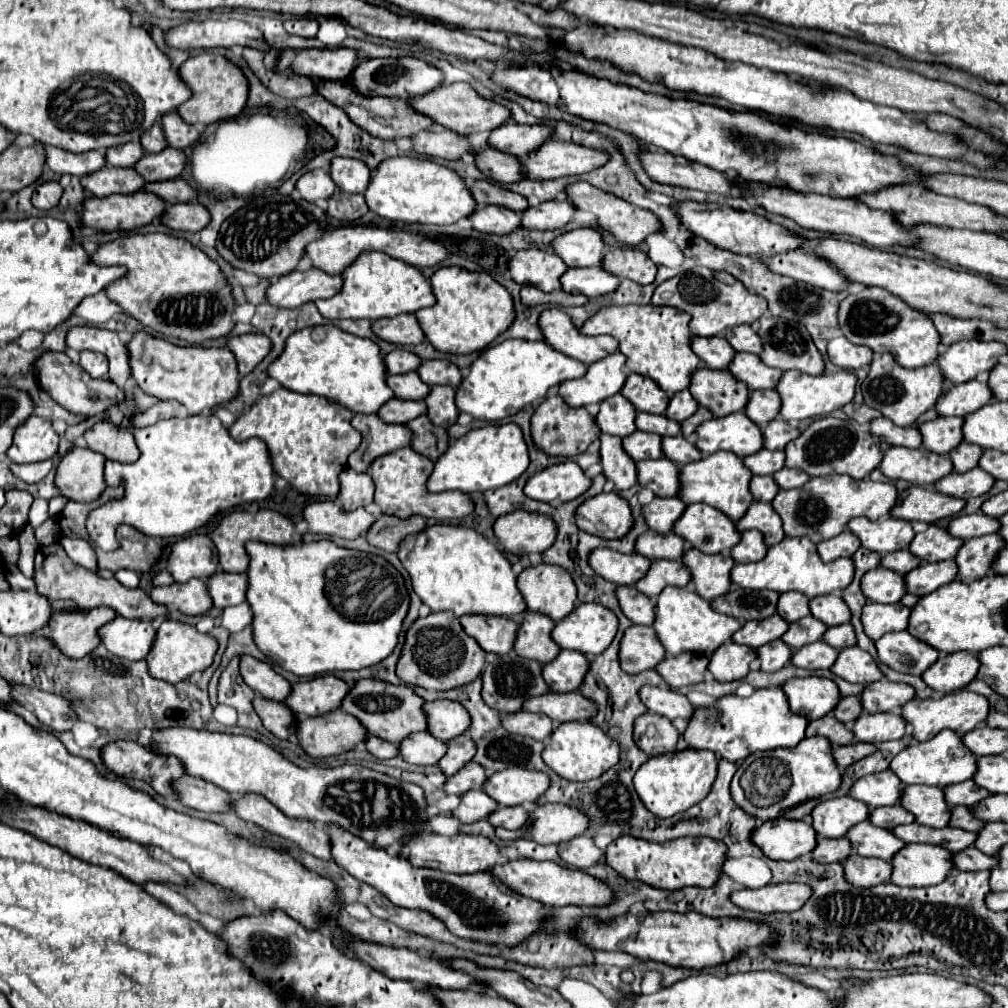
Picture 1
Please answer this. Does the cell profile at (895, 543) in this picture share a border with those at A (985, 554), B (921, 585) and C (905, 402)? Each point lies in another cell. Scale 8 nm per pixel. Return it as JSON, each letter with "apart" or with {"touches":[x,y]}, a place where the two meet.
{"A":"apart","B":"apart","C":"apart"}

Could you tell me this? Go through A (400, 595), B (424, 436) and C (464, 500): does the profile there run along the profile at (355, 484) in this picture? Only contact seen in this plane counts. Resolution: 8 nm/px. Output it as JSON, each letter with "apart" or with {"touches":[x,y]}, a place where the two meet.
{"A":"apart","B":"apart","C":{"touches":[375,486]}}

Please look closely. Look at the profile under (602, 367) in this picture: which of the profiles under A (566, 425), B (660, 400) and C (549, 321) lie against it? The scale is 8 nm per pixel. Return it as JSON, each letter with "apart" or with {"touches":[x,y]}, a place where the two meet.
{"A":{"touches":[568,403]},"B":{"touches":[624,383]},"C":{"touches":[603,358]}}

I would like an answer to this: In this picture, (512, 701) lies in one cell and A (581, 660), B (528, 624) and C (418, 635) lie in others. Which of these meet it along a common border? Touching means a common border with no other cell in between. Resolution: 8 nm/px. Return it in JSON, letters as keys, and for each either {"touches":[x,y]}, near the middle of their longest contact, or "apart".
{"A":{"touches":[544,678]},"B":{"touches":[527,657]},"C":{"touches":[483,666]}}

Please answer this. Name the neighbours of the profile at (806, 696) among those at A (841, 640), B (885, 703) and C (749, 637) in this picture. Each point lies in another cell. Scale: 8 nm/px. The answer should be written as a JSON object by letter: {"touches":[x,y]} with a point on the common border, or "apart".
{"A":"apart","B":"apart","C":"apart"}

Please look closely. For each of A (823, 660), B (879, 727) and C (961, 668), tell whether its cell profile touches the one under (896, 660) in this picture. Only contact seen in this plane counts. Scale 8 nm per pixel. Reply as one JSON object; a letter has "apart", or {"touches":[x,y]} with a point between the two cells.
{"A":"apart","B":"apart","C":{"touches":[929,666]}}

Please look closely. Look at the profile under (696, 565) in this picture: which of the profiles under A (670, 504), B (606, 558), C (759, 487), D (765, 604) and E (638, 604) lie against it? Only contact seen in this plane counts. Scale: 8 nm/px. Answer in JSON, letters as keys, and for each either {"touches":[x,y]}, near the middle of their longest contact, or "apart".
{"A":"apart","B":"apart","C":"apart","D":{"touches":[722,595]},"E":"apart"}

